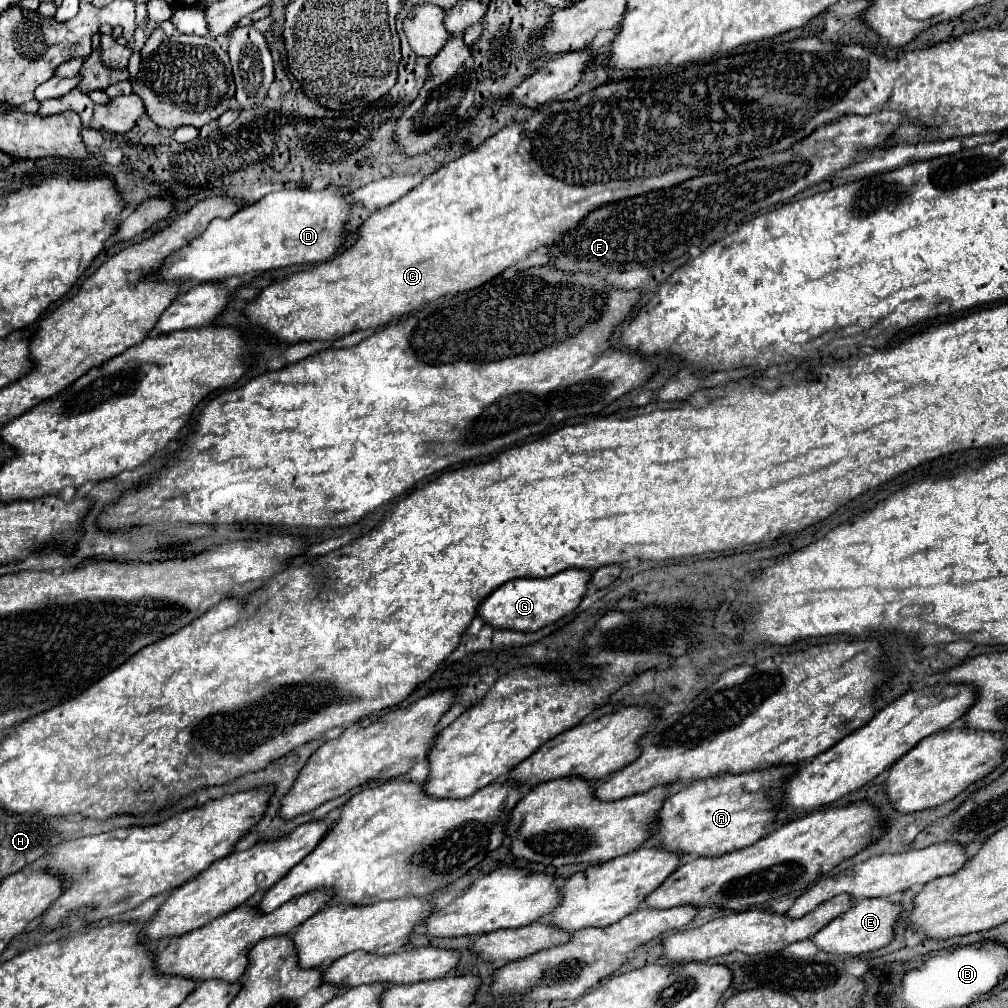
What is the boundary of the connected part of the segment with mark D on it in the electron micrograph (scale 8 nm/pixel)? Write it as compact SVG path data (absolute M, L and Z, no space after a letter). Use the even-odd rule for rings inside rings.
M293 188L293 190L279 190L271 192L265 198L257 200L255 204L243 206L231 218L215 218L207 230L197 236L191 244L175 250L163 264L161 276L165 280L193 280L193 284L201 282L215 282L225 280L231 276L243 276L247 272L261 272L261 270L277 270L287 268L293 264L319 264L329 260L339 246L345 242L343 228L349 222L349 204L345 202L345 194L339 188L327 190L309 190L309 188Z

